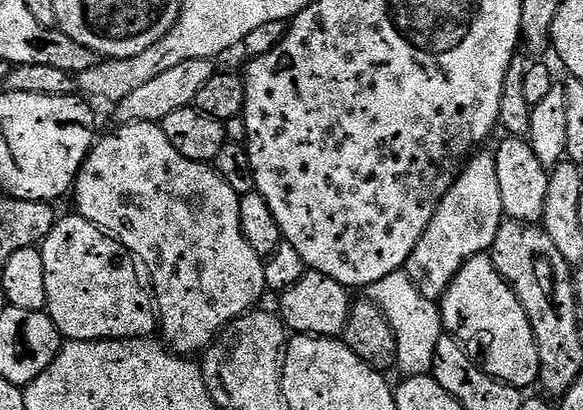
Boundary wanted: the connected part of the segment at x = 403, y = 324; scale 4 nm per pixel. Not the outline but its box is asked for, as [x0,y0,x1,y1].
[365,271,444,377]

